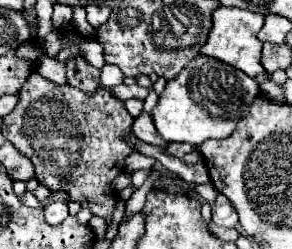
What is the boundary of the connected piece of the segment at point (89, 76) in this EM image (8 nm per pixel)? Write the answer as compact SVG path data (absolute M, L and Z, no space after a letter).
M76 56L74 60L68 60L66 64L68 70L68 84L82 90L86 96L92 96L96 88L100 86L100 70L90 66L84 58Z

